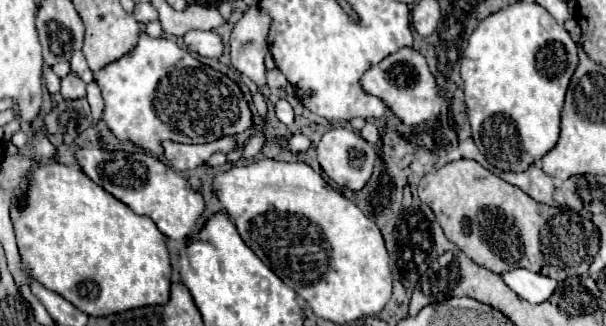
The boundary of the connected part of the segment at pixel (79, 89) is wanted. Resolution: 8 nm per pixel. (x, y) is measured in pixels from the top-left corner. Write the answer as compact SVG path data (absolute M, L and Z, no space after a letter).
M68 74L62 78L62 90L60 92L66 100L78 100L78 98L86 96L86 84L78 76Z

